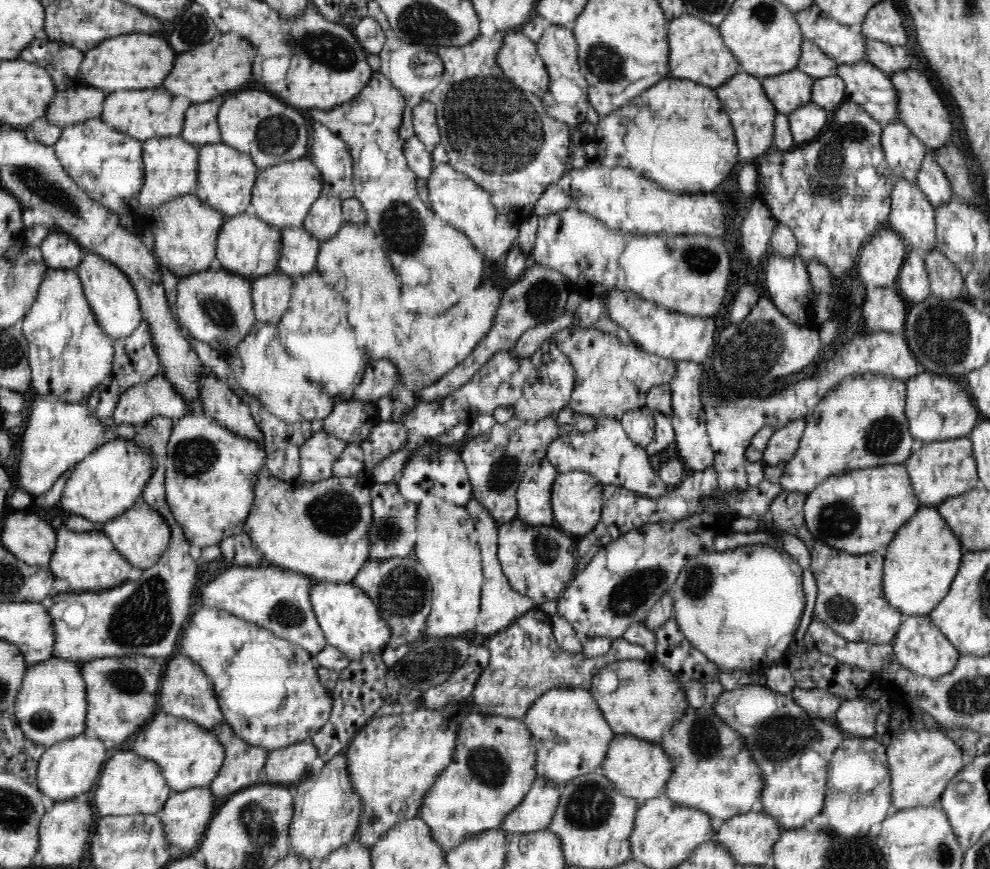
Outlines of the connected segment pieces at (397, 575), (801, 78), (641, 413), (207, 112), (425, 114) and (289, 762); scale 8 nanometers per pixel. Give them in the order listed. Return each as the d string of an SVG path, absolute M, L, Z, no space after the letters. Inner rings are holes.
M406 556L368 561L360 568L351 583L372 600L389 627L389 639L384 648L398 648L401 644L407 645L420 640L431 611L432 587L427 572L416 558Z
M798 68L776 76L761 77L760 81L778 113L788 115L800 105L812 101L814 79Z
M648 406L626 412L622 416L621 424L628 435L628 439L635 442L640 448L646 448L655 436L656 420Z
M222 98L208 104L191 104L186 110L184 126L180 136L196 147L203 147L221 142L217 116L222 104Z
M422 101L411 112L411 129L428 148L440 146L441 132L438 125L438 112L433 102Z
M309 741L269 752L264 774L267 782L288 786L288 782L301 782L309 776L307 766L318 758L317 748Z

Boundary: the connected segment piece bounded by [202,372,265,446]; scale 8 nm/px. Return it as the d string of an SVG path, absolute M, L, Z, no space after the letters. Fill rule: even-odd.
M213 372L202 380L202 403L203 412L228 431L253 440L258 446L265 446L264 433L252 417L250 407Z

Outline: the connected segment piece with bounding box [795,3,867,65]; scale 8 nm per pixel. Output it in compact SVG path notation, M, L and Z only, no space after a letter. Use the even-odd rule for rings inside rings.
M814 3L795 13L795 19L801 37L812 40L838 65L867 60L864 35L859 27L840 24Z

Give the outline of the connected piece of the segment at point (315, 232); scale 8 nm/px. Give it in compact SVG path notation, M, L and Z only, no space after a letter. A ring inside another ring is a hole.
M321 194L311 206L303 226L320 242L333 237L344 224L342 199Z

